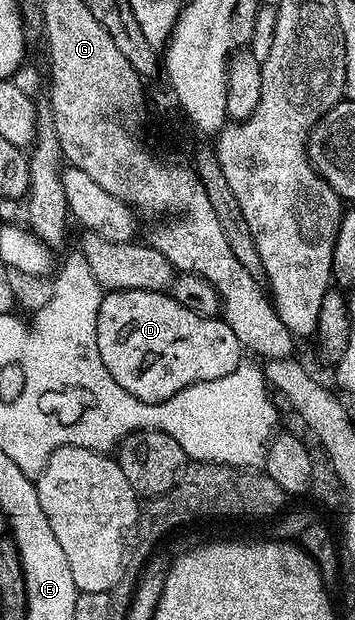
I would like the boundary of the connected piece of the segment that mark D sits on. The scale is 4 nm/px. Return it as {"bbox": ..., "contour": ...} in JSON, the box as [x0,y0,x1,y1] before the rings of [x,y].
{"bbox":[97,291,243,403],"contour":[[[110,291],[102,294],[99,321],[97,322],[97,344],[99,345],[99,357],[103,357],[103,365],[107,365],[107,373],[111,373],[111,377],[115,377],[115,381],[119,381],[119,385],[123,385],[123,389],[127,389],[127,393],[131,393],[131,397],[139,397],[139,401],[148,403],[167,401],[171,397],[175,397],[175,393],[190,387],[192,383],[215,381],[215,377],[227,377],[227,373],[231,373],[231,369],[235,369],[243,361],[243,348],[239,337],[235,337],[231,325],[227,325],[224,318],[199,317],[199,313],[191,313],[191,309],[183,309],[183,305],[179,305],[173,300],[172,294],[160,291]]]}

